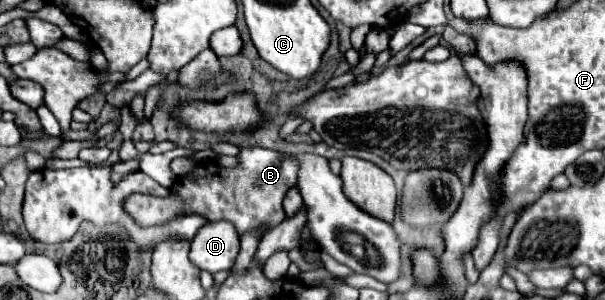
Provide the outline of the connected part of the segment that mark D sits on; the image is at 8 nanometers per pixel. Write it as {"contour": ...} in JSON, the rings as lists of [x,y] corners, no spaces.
{"contour":[[[208,222],[192,240],[190,260],[210,274],[230,270],[240,250],[240,238],[230,222]]]}

